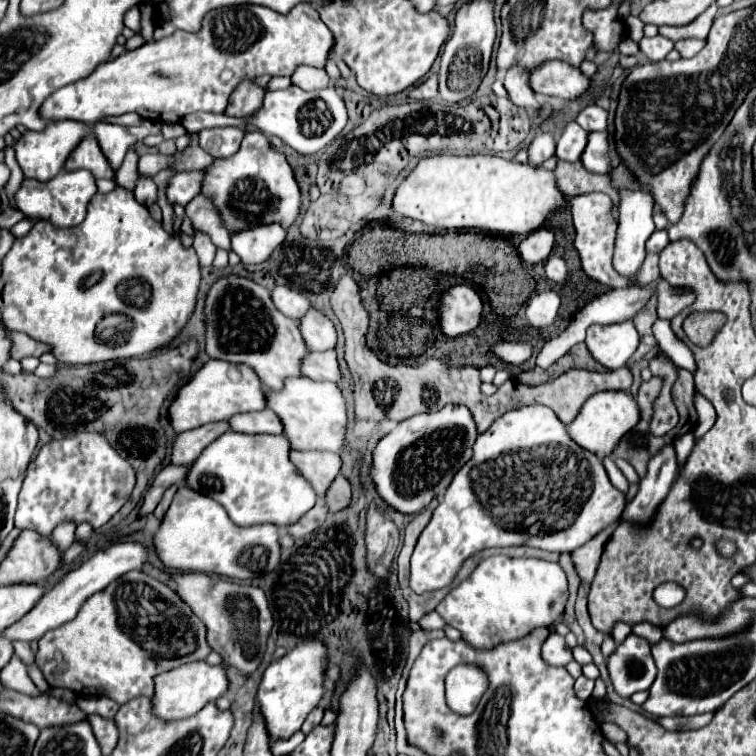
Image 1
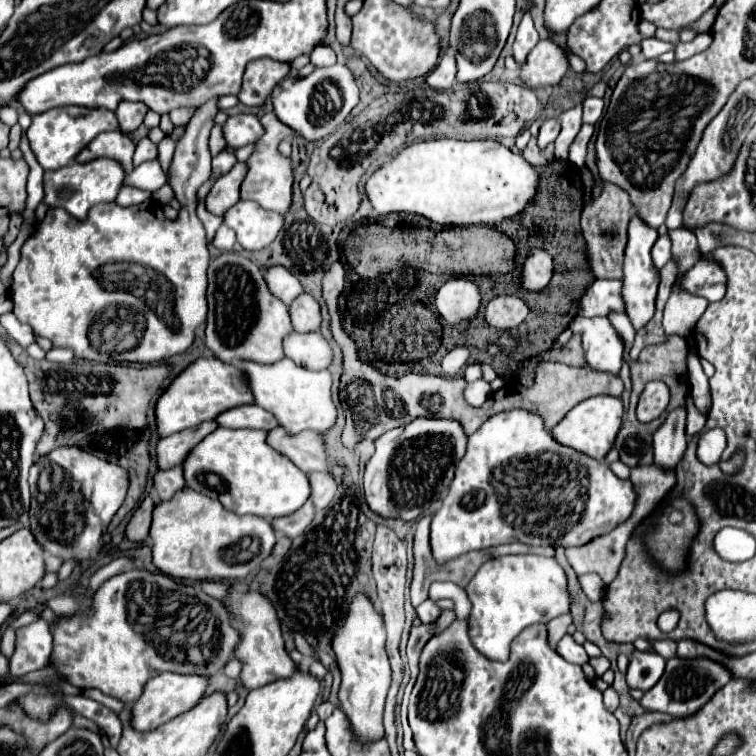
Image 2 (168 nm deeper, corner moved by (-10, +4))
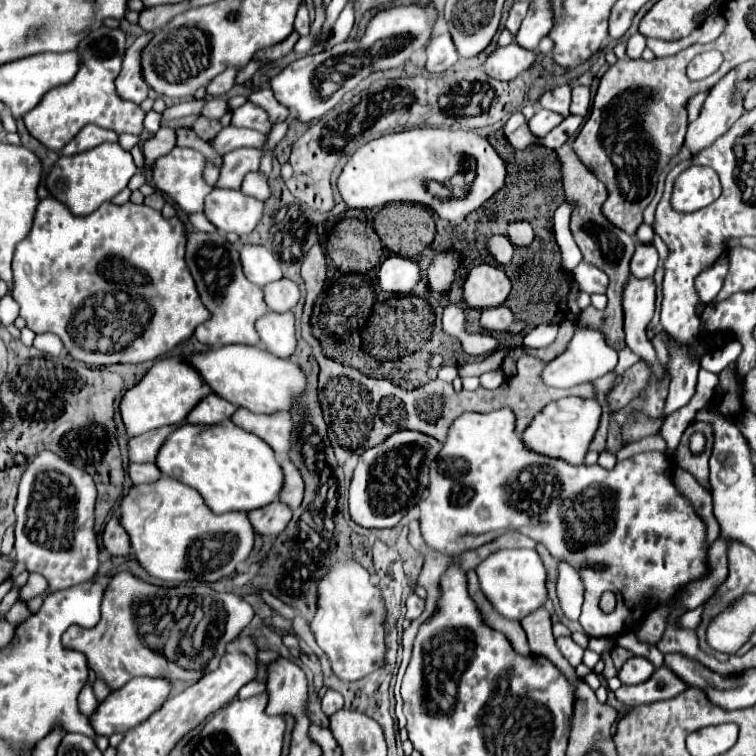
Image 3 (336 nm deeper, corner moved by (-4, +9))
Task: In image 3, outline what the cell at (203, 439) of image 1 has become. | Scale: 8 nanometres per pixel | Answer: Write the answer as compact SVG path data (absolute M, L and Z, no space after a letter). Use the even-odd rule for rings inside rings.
M163 426L131 438L129 440L131 462L155 462L161 446L165 444L165 440L171 436L173 430L177 430L177 426Z

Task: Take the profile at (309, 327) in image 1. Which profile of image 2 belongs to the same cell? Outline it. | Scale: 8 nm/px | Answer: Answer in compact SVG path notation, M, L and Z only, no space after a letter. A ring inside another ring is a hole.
M303 293L299 299L293 299L289 305L289 315L291 315L291 325L295 331L317 331L321 323L321 313L319 313L319 303L309 295Z

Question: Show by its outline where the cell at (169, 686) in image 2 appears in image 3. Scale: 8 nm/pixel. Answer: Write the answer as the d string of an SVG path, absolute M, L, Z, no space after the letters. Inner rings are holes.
M149 676L133 678L121 690L111 692L107 696L107 700L99 704L97 714L93 714L93 718L89 718L89 720L97 734L103 734L103 736L111 736L117 732L125 734L127 730L145 722L155 710L159 710L163 706L163 702L169 698L171 690L173 690L173 682L167 678L149 678Z

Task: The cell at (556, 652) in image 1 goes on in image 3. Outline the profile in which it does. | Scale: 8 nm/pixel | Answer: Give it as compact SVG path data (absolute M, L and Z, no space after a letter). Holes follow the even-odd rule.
M565 636L557 638L557 648L561 650L561 654L569 660L569 664L571 664L573 668L577 668L577 666L581 664L585 650L583 650L579 644L575 644L571 638L565 638Z

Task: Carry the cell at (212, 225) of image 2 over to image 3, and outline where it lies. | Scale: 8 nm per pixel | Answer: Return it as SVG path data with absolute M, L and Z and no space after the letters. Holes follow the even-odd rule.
M175 146L167 156L161 156L155 160L155 168L153 168L153 182L159 190L163 190L167 196L173 198L175 204L181 206L183 212L187 214L197 214L203 212L205 208L205 198L207 194L213 190L211 186L207 186L201 178L203 172L203 164L205 164L205 156L197 150L191 148L179 148Z

